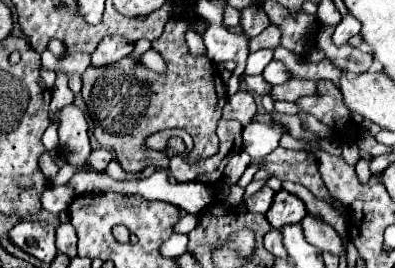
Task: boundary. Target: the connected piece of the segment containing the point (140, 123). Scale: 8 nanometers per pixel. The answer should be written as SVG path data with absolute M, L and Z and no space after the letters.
M169 19L163 35L155 41L155 49L167 59L165 73L155 73L145 65L135 63L131 57L125 57L111 67L89 67L81 75L81 95L95 123L93 135L101 147L115 151L125 171L139 171L145 167L147 149L143 147L143 139L163 129L185 129L195 141L191 153L195 159L213 155L219 147L215 129L227 101L227 91L217 65L189 53L185 43L187 27L187 21L183 19Z

